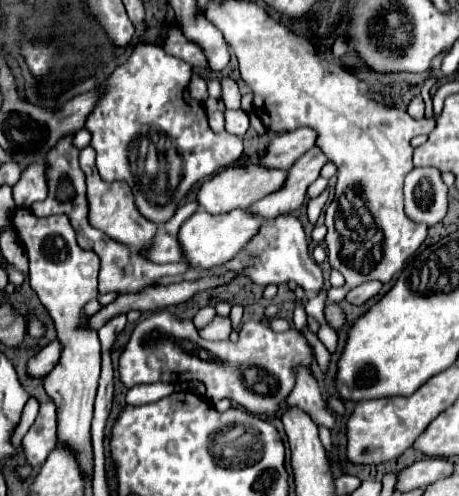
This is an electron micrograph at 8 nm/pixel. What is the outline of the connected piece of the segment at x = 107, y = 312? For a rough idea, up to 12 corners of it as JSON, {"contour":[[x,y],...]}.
{"contour":[[231,271],[153,285],[139,293],[119,295],[91,317],[91,327],[103,327],[111,317],[155,311],[189,301],[195,293],[227,285]]}

